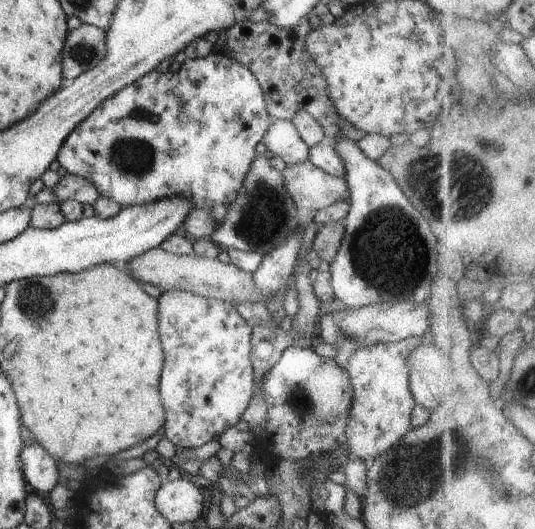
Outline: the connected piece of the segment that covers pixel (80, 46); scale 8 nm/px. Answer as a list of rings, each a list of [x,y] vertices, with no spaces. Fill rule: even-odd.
[[[85,23],[69,31],[65,50],[62,52],[62,67],[66,83],[95,68],[106,54],[106,31],[102,28]]]

